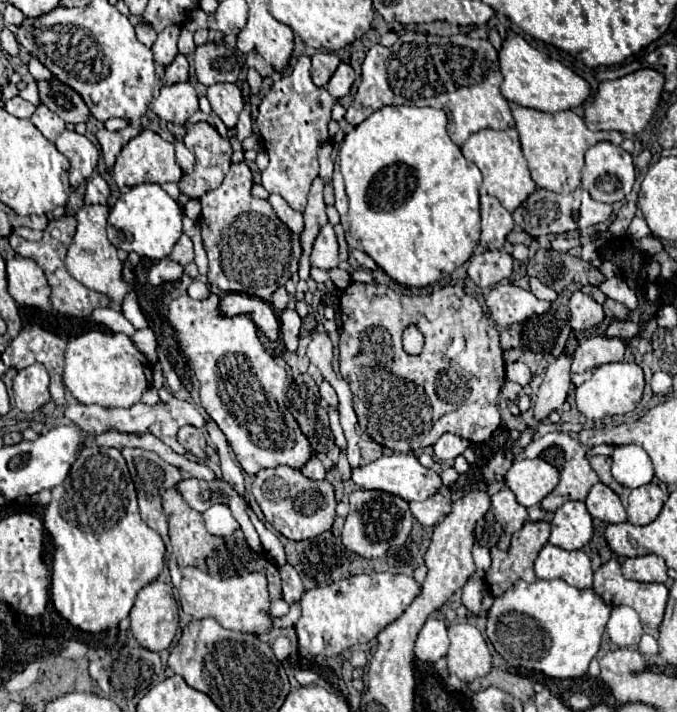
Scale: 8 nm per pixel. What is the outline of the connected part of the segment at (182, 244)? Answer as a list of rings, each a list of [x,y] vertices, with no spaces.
[[[183,235],[179,241],[177,241],[177,245],[173,247],[173,253],[169,255],[175,263],[179,263],[179,265],[187,265],[187,263],[191,263],[193,261],[193,243],[191,243],[191,239],[187,237],[187,235]]]

